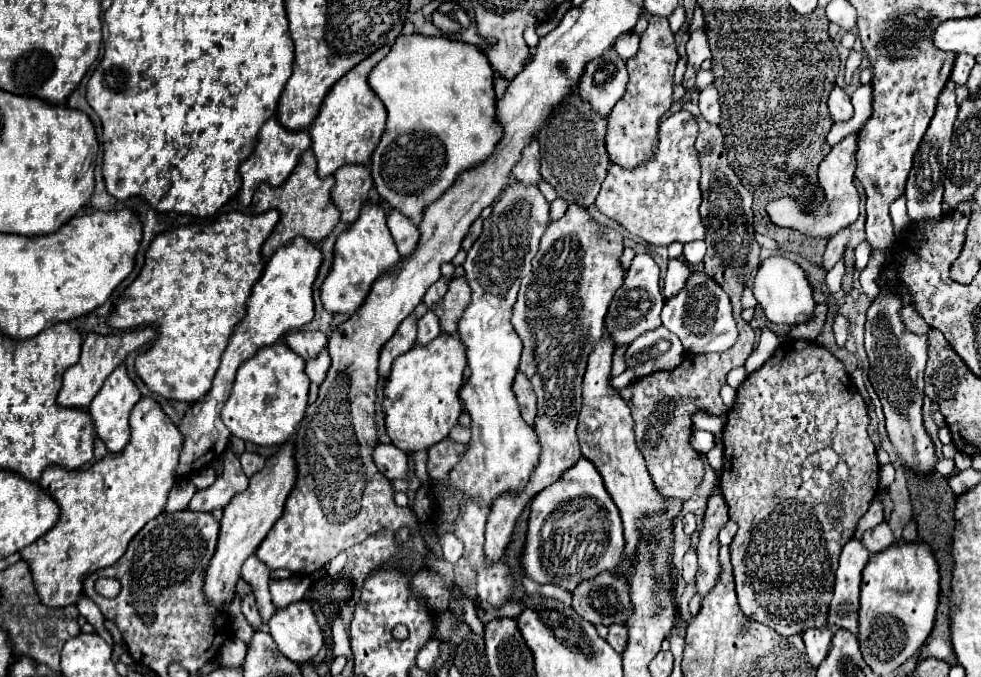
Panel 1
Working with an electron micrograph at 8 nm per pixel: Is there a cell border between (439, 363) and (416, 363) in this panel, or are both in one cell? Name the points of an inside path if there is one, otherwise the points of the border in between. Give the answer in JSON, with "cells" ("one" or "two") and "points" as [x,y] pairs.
{"cells":"one","points":[[428,361]]}

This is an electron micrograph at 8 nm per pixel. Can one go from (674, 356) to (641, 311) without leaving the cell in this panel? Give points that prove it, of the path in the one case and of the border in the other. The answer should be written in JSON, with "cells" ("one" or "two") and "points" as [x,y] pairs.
{"cells":"two","points":[[627,347],[632,342],[634,342],[636,338],[639,338],[642,334],[644,334],[644,332],[655,330],[656,328],[659,328],[662,325]]}

